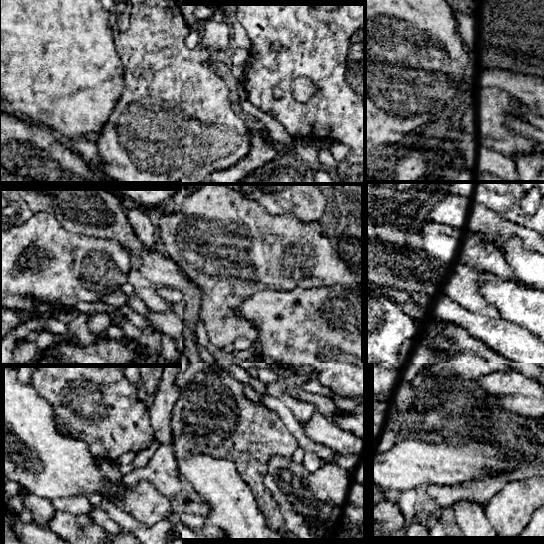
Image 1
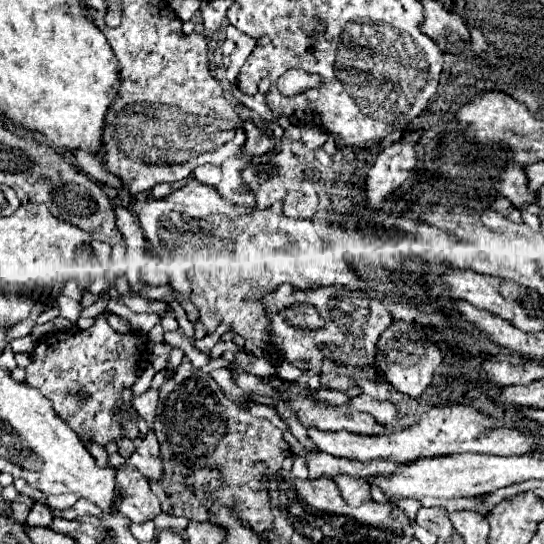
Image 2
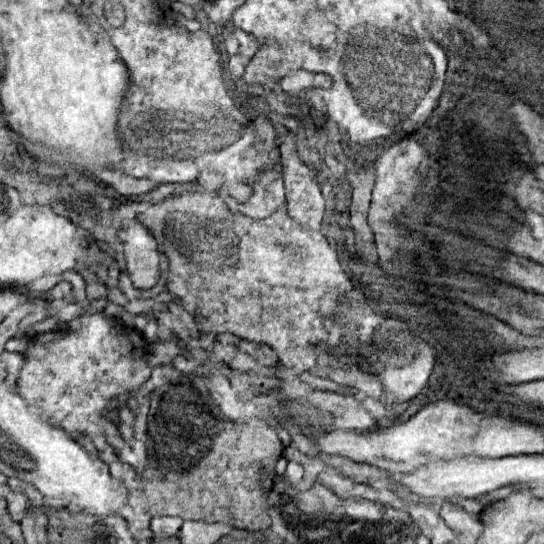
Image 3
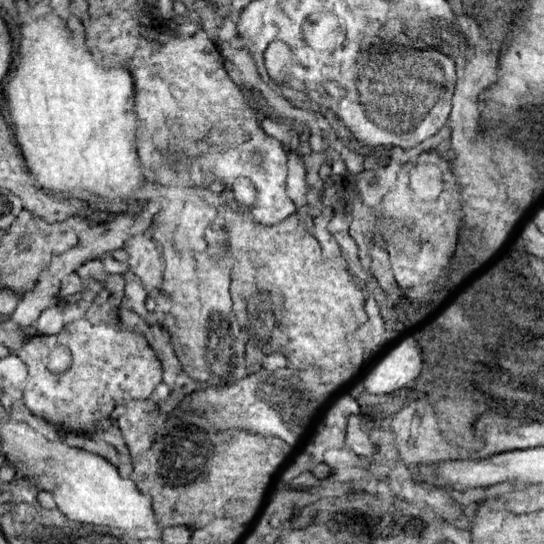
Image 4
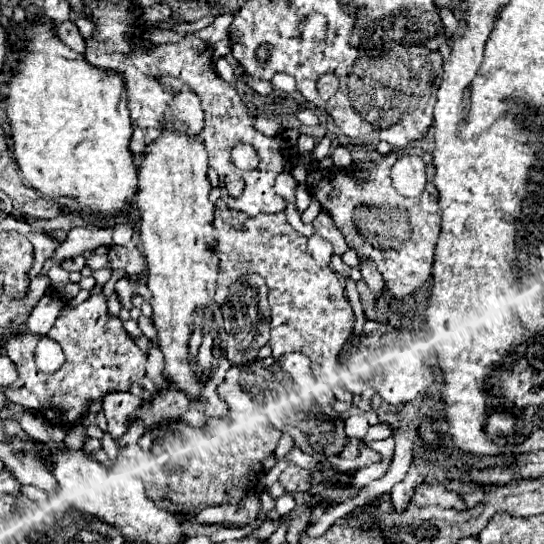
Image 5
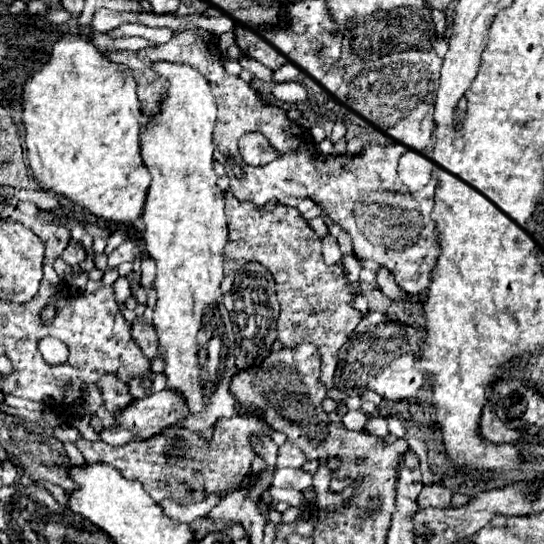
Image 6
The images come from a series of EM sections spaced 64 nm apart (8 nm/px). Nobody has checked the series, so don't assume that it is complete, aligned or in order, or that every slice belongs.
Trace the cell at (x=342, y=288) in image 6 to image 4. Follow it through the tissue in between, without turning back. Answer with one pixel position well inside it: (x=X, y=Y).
(x=322, y=307)

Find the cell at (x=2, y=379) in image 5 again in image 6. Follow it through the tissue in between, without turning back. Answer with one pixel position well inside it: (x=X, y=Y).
(x=0, y=366)

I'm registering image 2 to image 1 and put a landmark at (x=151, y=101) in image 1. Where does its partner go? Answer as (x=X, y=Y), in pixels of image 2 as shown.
(x=141, y=100)

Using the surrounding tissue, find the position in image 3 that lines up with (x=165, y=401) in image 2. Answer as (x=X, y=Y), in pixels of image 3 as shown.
(x=160, y=401)

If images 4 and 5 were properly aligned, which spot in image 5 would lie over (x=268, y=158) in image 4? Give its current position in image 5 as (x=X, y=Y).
(x=258, y=156)

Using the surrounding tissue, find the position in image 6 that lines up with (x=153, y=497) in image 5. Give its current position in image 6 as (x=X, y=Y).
(x=151, y=497)

